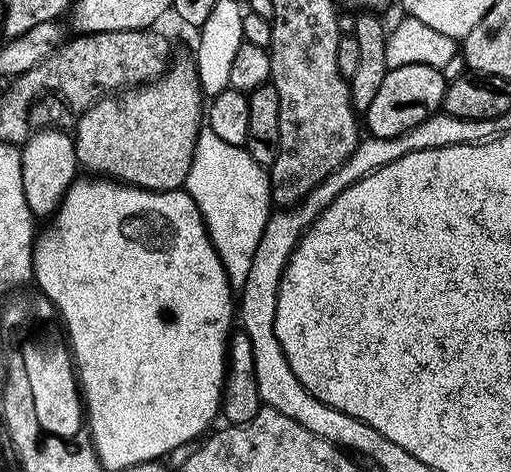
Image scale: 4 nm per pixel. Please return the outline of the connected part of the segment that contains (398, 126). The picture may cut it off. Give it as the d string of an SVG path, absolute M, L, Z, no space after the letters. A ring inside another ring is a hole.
M426 63L404 64L402 67L387 69L380 84L380 92L372 99L372 105L364 111L364 126L369 137L391 138L416 128L416 124L428 120L428 116L442 110L442 101L446 95L448 78L441 69L429 67Z

